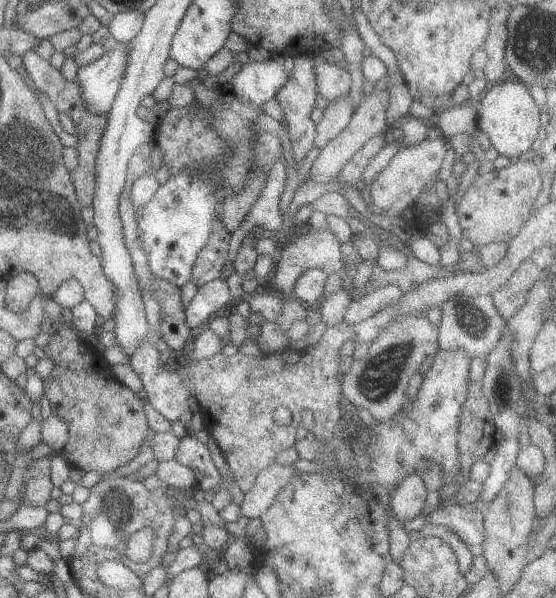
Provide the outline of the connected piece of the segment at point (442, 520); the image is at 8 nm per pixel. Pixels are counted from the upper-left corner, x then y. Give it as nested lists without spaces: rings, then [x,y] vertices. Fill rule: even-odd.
[[[474,504],[471,509],[460,505],[435,509],[426,517],[427,523],[447,527],[455,533],[468,548],[472,557],[482,553],[483,507]]]

